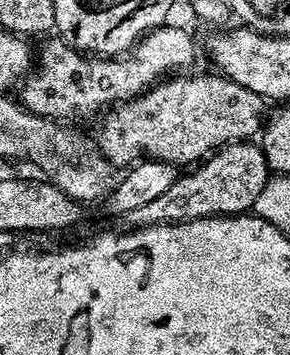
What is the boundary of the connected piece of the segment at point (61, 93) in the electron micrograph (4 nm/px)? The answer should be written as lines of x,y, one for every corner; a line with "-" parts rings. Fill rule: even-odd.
163,25
152,29
138,41
138,44
132,49
131,57
91,57
81,51
77,51
75,47
69,47
63,39
50,37
45,40
46,43
42,47
42,52
37,52
36,66
26,76
21,84
20,102
26,110
43,115
45,119
55,121
69,120
69,115
74,119
90,119
94,114
105,112
107,109
119,104
125,103
128,99
134,99
155,83
173,76
175,73
185,72
198,59
198,51
200,55
200,47
194,44
194,39
186,31
181,31
178,27
170,27
171,25

